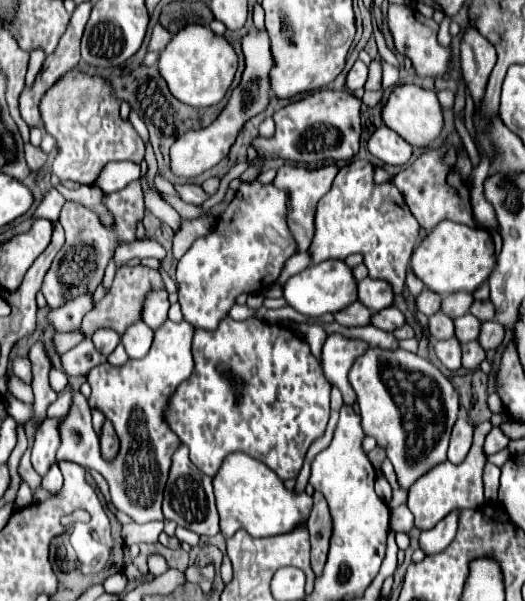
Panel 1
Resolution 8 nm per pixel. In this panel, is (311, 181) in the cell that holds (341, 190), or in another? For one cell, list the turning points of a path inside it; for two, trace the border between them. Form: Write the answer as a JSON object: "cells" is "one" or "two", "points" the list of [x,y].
{"cells":"two","points":[[307,252],[315,233],[317,202],[332,188],[334,179],[339,171],[339,165]]}

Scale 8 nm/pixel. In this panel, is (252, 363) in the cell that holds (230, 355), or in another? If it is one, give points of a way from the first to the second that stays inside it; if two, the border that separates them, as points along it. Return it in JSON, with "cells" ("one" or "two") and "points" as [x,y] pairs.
{"cells":"one","points":[[234,363]]}

